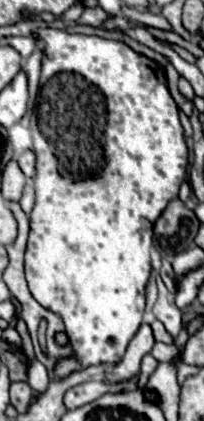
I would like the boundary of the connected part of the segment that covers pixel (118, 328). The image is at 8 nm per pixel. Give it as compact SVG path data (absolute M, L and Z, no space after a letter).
M51 27L37 29L37 35L45 41L41 75L49 75L49 79L45 83L41 83L39 97L35 101L35 118L33 120L37 127L33 127L33 145L35 145L35 155L37 155L37 175L35 175L35 207L29 215L31 233L29 233L29 243L27 243L27 251L25 251L25 277L27 277L29 289L31 289L31 295L35 297L35 301L39 305L43 305L45 309L57 313L65 323L65 333L69 335L69 341L73 347L73 357L61 357L61 361L57 361L57 365L53 367L53 375L67 377L73 372L89 367L89 365L121 361L121 355L125 353L129 341L137 333L137 329L141 325L143 309L145 309L145 289L147 289L149 277L151 277L153 223L161 215L161 209L165 209L165 205L169 205L169 201L173 201L173 197L177 197L177 193L179 193L179 185L183 183L185 173L187 173L187 145L185 145L185 137L183 137L183 127L179 123L179 109L167 89L167 77L165 77L165 69L161 65L157 65L155 61L147 59L145 55L133 51L123 41L103 39L97 35L67 33L67 31L59 31L59 29L51 29Z

